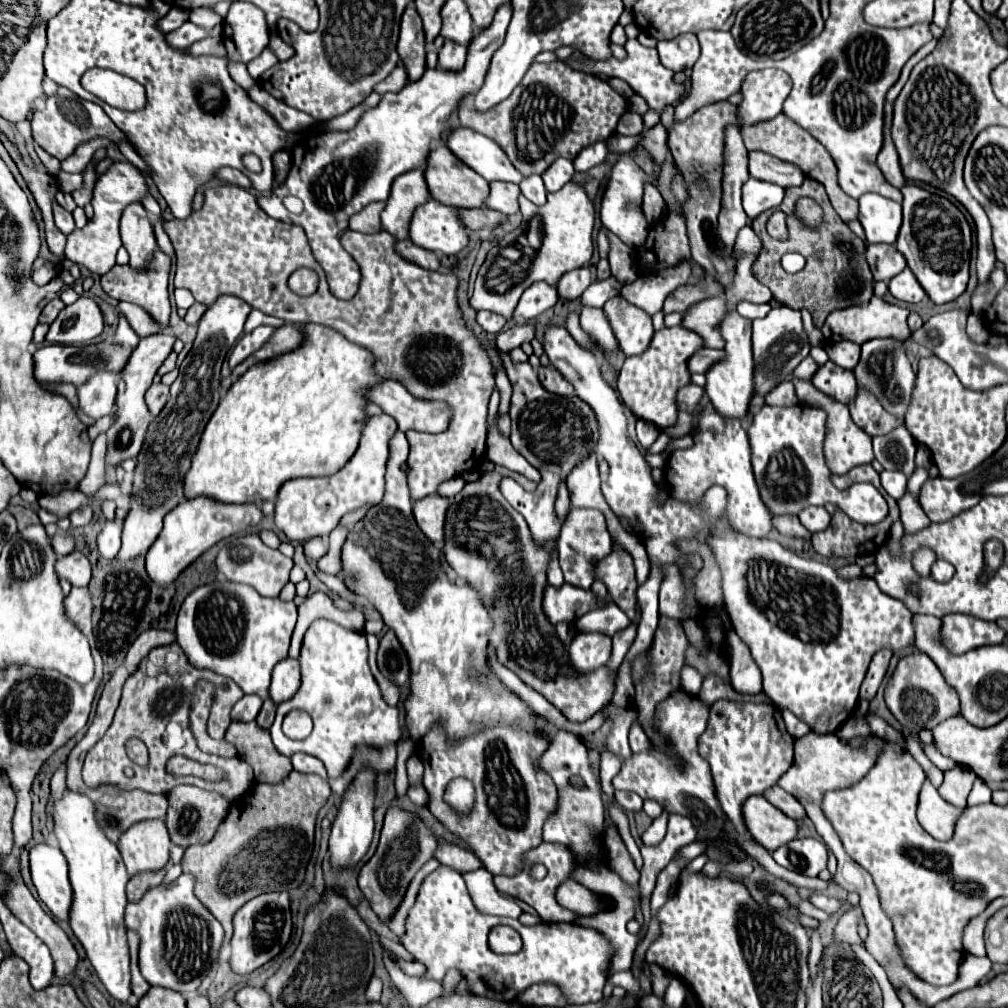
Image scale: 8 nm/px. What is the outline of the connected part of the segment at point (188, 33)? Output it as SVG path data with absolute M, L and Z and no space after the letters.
M186 21L182 27L178 27L178 29L174 29L174 31L170 31L170 33L166 35L166 43L168 43L170 47L176 47L176 49L186 49L186 47L190 47L194 41L200 41L200 39L204 39L204 37L218 37L218 35L220 35L220 27L214 27L214 29L208 33L208 31L200 29L198 25Z

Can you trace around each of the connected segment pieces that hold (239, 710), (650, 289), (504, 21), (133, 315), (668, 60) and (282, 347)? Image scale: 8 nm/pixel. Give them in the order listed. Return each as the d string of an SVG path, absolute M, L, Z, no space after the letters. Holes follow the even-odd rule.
M244 695L232 707L232 721L254 721L262 707L262 699L258 695Z
M680 263L680 267L664 269L660 275L640 275L634 283L622 287L622 297L632 305L644 309L648 315L654 315L662 309L662 303L670 291L684 285L692 275L692 267L688 263Z
M504 3L504 7L500 7L500 11L496 11L490 27L486 27L484 31L478 31L478 35L472 37L472 43L468 45L466 65L462 71L426 69L426 73L418 81L408 83L402 91L382 95L380 103L374 109L368 109L362 113L362 117L358 119L354 129L350 129L350 131L324 131L324 133L316 133L316 135L300 135L296 141L296 147L290 151L292 153L292 169L288 173L286 183L274 187L270 197L266 197L266 195L258 197L258 205L272 219L300 225L306 231L312 253L314 253L316 261L322 265L334 297L352 299L352 295L356 295L358 283L360 283L358 263L340 245L340 233L344 233L348 229L348 219L354 213L362 211L372 201L386 201L390 195L392 181L398 175L412 171L416 167L422 167L426 163L426 157L430 153L430 145L432 145L432 141L440 139L440 135L444 133L444 127L448 127L450 115L458 109L462 99L474 95L482 87L484 75L490 67L490 59L492 59L494 51L504 43L504 35L506 35L506 27L510 23L510 17L512 17L512 7L510 7L510 3ZM286 195L294 195L294 197L302 199L304 211L300 215L294 215L284 207L282 199Z
M120 303L120 305L118 305L118 311L128 317L130 325L132 325L132 329L136 331L138 337L148 337L148 335L152 335L152 333L160 333L160 331L166 331L166 329L168 329L168 327L162 327L160 323L156 323L156 321L154 321L142 307L138 307L138 305Z
M694 33L678 35L672 41L658 41L656 49L662 65L672 71L690 69L700 57L700 45Z
M284 325L278 327L272 335L272 339L268 339L268 343L264 343L264 347L260 347L260 351L256 351L256 355L250 355L248 359L244 359L244 363L238 363L236 369L232 369L232 379L238 379L248 367L252 367L252 363L260 363L260 361L268 361L276 355L288 353L292 349L296 349L302 343L304 335L300 331L300 327L296 325Z

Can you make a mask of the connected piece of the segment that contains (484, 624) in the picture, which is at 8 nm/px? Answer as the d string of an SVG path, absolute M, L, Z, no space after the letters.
M396 431L390 439L384 499L348 533L342 545L342 571L346 587L356 593L356 597L360 595L374 605L408 655L410 695L404 701L408 735L418 741L434 725L438 725L452 743L496 725L512 725L522 731L540 733L544 719L534 715L518 695L506 689L488 667L486 645L492 619L478 593L468 585L450 583L440 567L442 553L432 543L444 541L448 499L428 495L414 503L412 517L404 471L406 459L406 435Z

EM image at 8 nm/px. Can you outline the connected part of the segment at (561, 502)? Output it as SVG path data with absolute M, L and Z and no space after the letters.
M562 481L560 487L558 487L558 497L556 497L556 515L558 515L560 521L564 521L564 515L568 513L568 507L570 507L570 495L568 495L566 481Z

